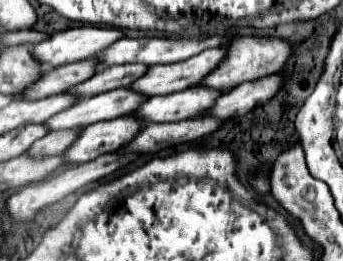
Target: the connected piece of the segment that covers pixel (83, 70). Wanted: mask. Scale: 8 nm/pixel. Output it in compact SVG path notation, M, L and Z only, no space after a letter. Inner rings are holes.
M89 58L89 60L57 66L57 68L49 70L49 72L45 72L41 76L41 80L37 80L25 92L23 98L25 100L39 100L41 96L53 96L53 94L65 92L65 90L89 80L95 74L97 74L97 58Z

